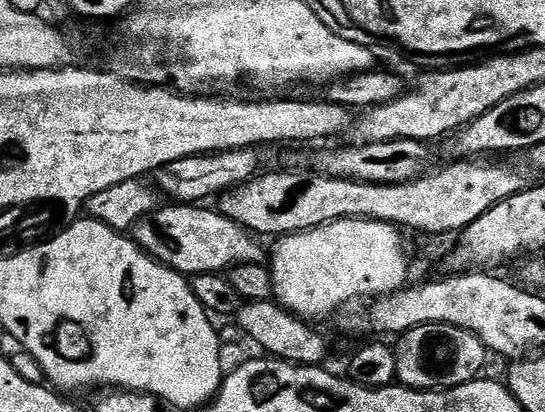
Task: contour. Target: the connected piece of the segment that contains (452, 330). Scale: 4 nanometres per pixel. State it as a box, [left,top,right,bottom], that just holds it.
[394,324,489,390]

